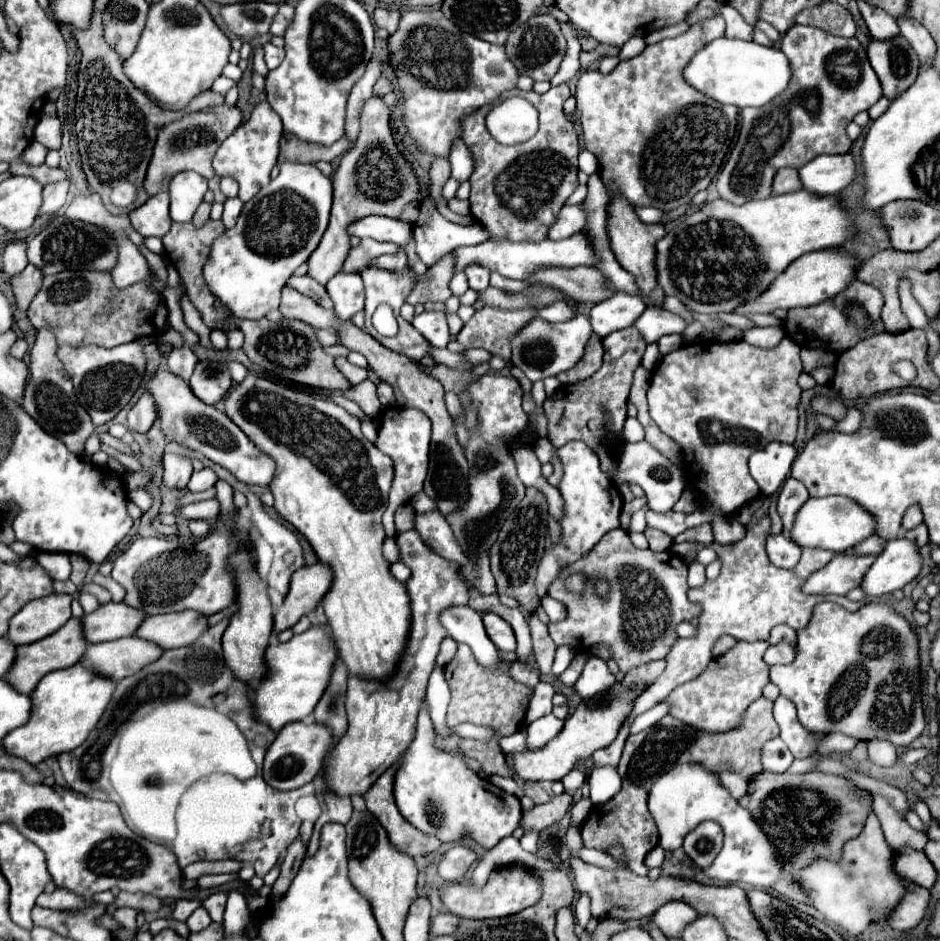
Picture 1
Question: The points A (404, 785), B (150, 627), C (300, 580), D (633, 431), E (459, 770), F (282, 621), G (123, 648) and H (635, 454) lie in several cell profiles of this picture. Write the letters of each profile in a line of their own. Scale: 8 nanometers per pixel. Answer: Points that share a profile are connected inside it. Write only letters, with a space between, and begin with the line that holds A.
A E
B
C F
D
G
H

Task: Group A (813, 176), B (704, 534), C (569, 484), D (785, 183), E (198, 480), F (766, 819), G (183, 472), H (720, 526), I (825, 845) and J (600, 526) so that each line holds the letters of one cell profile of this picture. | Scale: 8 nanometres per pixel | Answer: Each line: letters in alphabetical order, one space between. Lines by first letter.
A
B
C J
D
E
F I
G
H

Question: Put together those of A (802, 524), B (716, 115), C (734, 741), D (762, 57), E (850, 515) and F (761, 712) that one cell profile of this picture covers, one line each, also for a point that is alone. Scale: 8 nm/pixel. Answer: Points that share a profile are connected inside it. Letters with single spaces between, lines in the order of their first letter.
A E
B
C F
D

